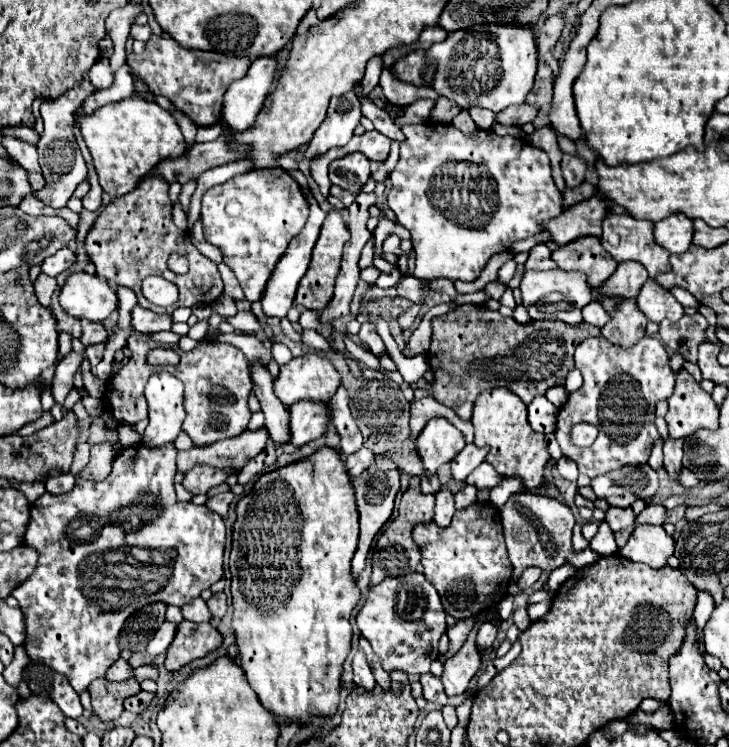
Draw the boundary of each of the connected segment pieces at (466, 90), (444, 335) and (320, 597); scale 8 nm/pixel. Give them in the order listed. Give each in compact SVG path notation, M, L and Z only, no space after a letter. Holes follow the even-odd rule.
M488 24L470 30L448 32L446 40L432 44L428 52L410 52L400 58L394 66L394 78L402 82L410 82L422 86L424 82L424 64L436 64L436 72L432 78L432 88L438 96L448 98L460 108L480 106L492 112L500 112L512 104L524 104L528 92L532 90L536 68L538 68L538 44L534 36L534 26L520 24ZM488 44L498 46L500 70L488 70Z
M468 304L466 310L456 308L450 316L438 316L432 320L432 344L426 356L434 382L422 378L418 388L430 392L466 422L472 416L472 406L478 394L490 388L508 388L530 404L534 396L544 394L550 386L564 384L566 374L574 368L576 346L584 338L598 334L600 330L596 326L564 324L560 320L556 322L554 334L554 322L550 320L518 324L512 318L504 318L500 312ZM552 338L556 338L556 342L552 342Z
M318 448L314 454L308 458L302 458L298 462L292 462L284 468L272 470L262 474L250 494L244 494L240 502L236 504L236 524L234 524L234 534L232 534L232 552L230 552L230 572L232 572L232 604L234 604L234 618L232 618L232 628L236 630L236 642L240 648L240 666L246 672L246 680L252 686L252 690L258 694L262 706L270 710L274 716L282 716L288 720L296 722L308 722L310 716L330 716L338 708L340 700L340 674L342 674L342 664L350 652L350 638L352 638L352 626L350 626L350 616L352 610L360 598L360 590L356 588L356 580L352 578L350 572L350 560L354 556L358 544L358 512L356 512L356 498L354 498L354 488L352 480L348 476L346 464L342 460L342 454L334 448Z

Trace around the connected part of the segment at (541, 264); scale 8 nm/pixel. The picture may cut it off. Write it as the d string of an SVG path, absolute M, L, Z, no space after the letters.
M538 244L528 252L528 260L526 260L526 270L552 270L556 268L556 264L550 258L550 248L546 244Z

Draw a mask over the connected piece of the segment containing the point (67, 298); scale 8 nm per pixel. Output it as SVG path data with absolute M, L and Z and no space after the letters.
M72 272L62 286L60 306L70 316L102 322L118 306L118 298L106 280L86 272Z

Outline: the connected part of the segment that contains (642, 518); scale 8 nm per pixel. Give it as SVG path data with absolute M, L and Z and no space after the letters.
M648 504L638 516L636 516L636 526L638 524L664 524L668 516L668 510L662 504Z

